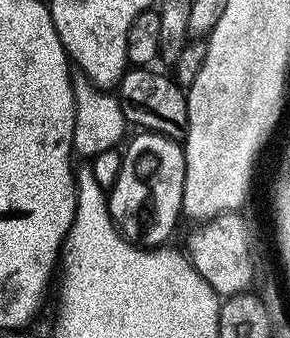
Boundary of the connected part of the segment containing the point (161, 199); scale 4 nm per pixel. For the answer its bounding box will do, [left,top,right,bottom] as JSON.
[108,133,186,247]

